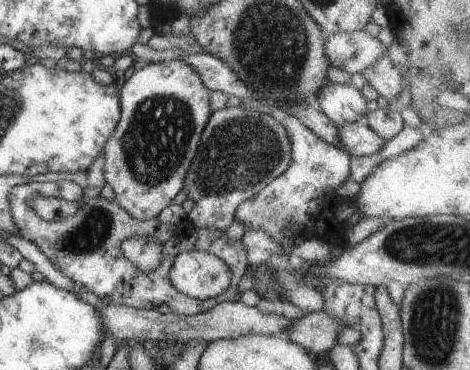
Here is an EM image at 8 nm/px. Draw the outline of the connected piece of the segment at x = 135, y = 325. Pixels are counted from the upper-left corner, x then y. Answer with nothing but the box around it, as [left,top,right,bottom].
[97,300,294,345]

